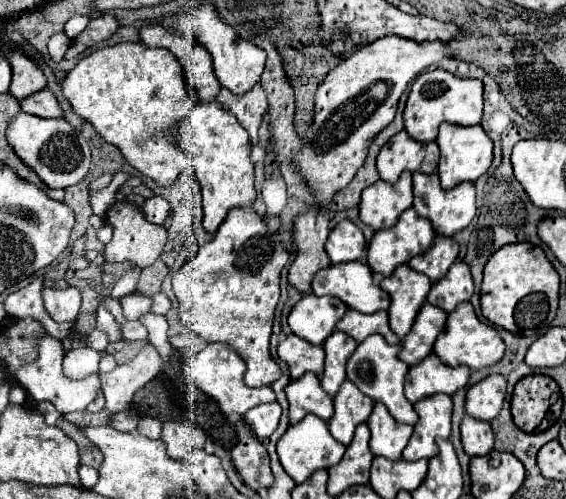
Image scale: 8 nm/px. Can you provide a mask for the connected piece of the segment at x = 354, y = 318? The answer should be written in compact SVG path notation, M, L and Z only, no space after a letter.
M346 310L346 316L338 322L336 330L346 332L356 342L362 342L366 336L370 336L370 334L376 332L376 334L384 336L384 340L388 344L400 344L398 336L388 326L388 312L386 310L374 312L374 314L362 314L362 312Z

